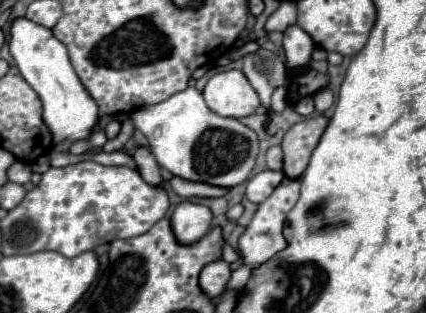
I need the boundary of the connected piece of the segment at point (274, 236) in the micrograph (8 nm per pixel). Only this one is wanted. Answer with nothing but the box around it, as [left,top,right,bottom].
[238,176,300,265]

